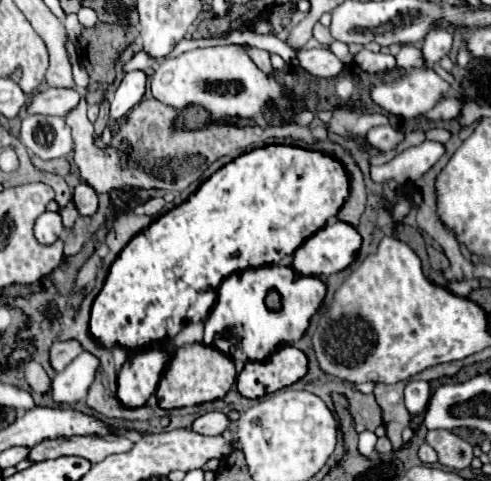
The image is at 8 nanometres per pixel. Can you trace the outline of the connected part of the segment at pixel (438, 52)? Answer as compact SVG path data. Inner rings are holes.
M445 24L445 26L433 26L429 30L429 34L425 36L425 42L421 46L423 56L427 60L427 68L431 68L433 64L437 64L441 60L441 56L449 54L453 44L453 24Z

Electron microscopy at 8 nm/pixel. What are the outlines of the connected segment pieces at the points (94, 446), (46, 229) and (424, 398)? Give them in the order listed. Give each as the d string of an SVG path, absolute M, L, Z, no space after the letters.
M69 436L69 438L57 438L57 440L43 440L41 444L35 444L29 448L29 460L41 462L49 458L59 456L81 456L89 460L91 464L97 464L105 460L111 454L127 452L133 446L133 442L125 436Z
M43 212L37 222L35 222L35 236L39 244L53 244L59 238L59 232L63 232L63 224L61 224L61 216L59 212Z
M415 380L415 382L409 382L405 386L405 406L411 414L421 414L429 402L429 396L431 396L431 388L429 388L429 382L423 382L423 380Z

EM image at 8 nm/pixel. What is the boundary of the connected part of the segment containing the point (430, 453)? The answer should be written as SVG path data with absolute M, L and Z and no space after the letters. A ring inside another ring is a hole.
M423 444L423 446L419 448L417 456L419 456L419 460L421 460L423 464L435 464L435 462L437 462L437 452L435 452L429 444Z

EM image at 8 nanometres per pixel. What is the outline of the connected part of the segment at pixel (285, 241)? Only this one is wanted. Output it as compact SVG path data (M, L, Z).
M265 146L265 148L257 148L251 152L241 154L239 158L231 160L229 164L225 164L221 170L217 170L211 178L207 178L199 190L195 194L191 194L183 204L175 206L173 210L165 212L159 216L159 220L153 220L145 230L141 230L125 248L123 252L115 258L115 262L109 268L109 274L105 278L105 284L101 288L101 292L97 294L93 306L91 306L91 318L89 318L89 334L91 338L101 344L103 348L115 348L121 346L125 350L139 350L139 348L149 348L149 346L157 346L157 344L165 344L169 342L173 336L177 336L183 330L183 324L191 322L191 320L205 320L211 306L213 306L213 298L217 296L217 288L221 284L221 280L225 280L229 274L233 272L243 272L249 268L261 268L261 266L287 266L293 258L295 248L305 242L311 234L315 234L319 228L325 226L325 222L337 214L337 210L341 208L341 204L345 202L347 194L349 194L349 184L347 184L347 172L345 168L321 154L321 152L311 152L311 150L303 150L303 148L295 148L295 146Z

